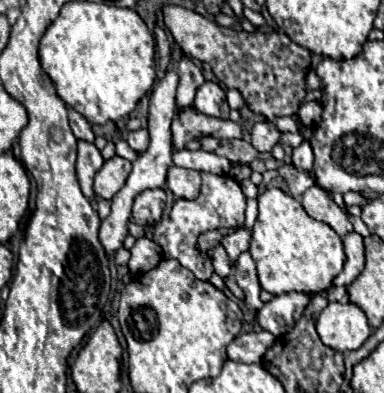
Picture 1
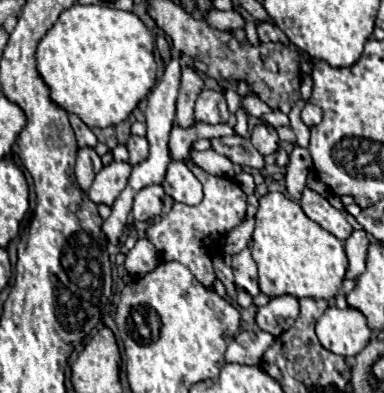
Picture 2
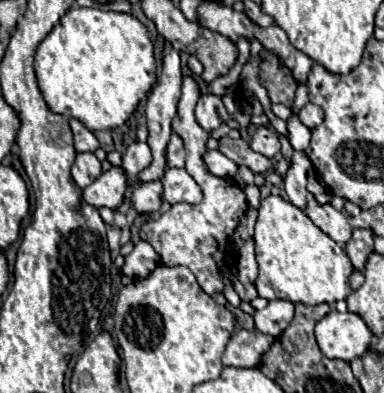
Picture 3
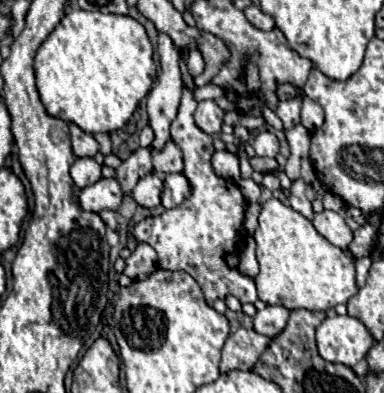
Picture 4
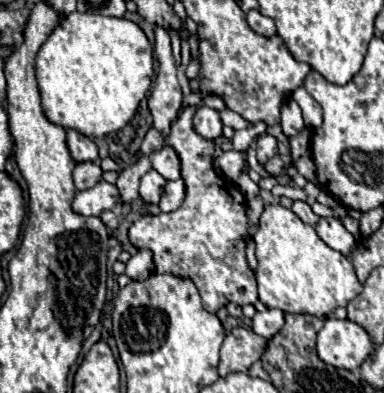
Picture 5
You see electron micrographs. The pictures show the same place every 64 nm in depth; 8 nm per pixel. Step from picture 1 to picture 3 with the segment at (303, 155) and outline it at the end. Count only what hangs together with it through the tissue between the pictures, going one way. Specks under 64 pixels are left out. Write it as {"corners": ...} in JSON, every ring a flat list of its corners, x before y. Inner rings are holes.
{"corners":[[294,152,292,160,290,160,290,168,286,172,286,178,284,178,284,184,286,184,286,194,288,194,288,200,302,208,304,210,304,204,306,204,306,174,308,174,308,168,312,166,312,162,308,160,308,156,304,152]]}

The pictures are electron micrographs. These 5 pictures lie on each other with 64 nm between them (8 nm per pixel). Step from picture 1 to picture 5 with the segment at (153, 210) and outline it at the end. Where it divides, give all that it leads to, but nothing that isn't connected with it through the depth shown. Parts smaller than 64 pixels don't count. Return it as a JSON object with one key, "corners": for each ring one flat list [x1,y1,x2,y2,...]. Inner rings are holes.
{"corners":[[150,170,148,174,142,176,140,180,140,198,146,202,146,204,158,204,160,202,160,196,162,196,162,188,164,188,166,180,156,172,156,170]]}

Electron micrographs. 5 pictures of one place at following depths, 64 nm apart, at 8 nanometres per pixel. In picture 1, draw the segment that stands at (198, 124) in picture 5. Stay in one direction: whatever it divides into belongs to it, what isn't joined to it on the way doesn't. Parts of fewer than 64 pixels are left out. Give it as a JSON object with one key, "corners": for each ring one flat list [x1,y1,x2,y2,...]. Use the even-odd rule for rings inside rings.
{"corners":[[204,82,194,98,194,108,208,116,226,120,229,118,230,108,226,101,226,93,216,82]]}

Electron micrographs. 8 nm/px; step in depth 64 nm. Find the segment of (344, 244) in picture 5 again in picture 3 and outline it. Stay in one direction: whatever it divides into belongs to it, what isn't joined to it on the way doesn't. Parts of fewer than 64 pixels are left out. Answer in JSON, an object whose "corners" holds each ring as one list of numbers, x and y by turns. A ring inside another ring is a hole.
{"corners":[[308,192,308,202,304,212,322,232,326,232,338,244,344,246,352,238,352,226,348,224,346,216,330,204,318,204,310,192]]}

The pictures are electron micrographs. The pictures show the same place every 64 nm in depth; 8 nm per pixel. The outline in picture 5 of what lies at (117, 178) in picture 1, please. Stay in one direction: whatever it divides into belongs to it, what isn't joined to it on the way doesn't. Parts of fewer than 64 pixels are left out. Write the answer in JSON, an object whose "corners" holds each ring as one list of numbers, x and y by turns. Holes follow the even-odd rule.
{"corners":[[100,180,94,188,76,192,72,208,82,216,100,216,104,210,112,210,120,202,116,184]]}

